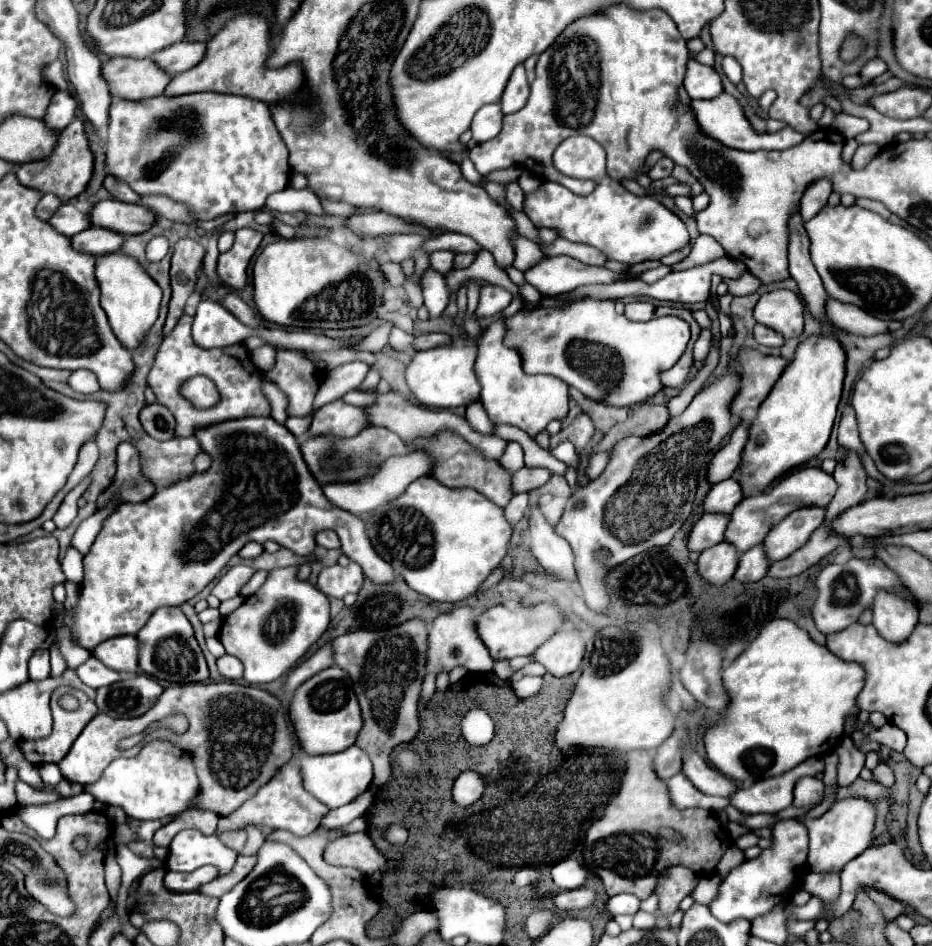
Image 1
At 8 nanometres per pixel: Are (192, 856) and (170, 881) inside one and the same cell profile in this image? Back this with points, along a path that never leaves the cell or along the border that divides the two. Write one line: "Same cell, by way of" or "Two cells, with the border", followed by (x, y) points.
Two cells, with the border (167, 870), (173, 872), (194, 872), (195, 870), (197, 870), (197, 868), (206, 865), (213, 865), (220, 870), (220, 875)

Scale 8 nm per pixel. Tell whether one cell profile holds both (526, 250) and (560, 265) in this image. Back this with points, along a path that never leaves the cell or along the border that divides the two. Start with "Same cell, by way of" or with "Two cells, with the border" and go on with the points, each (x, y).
Two cells, with the border (524, 273), (525, 270), (531, 268), (531, 266), (534, 265), (536, 261), (542, 260), (544, 256)

